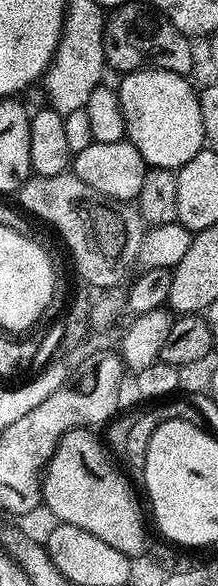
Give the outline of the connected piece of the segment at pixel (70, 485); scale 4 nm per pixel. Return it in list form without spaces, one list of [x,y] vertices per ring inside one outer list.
[[[72,428],[62,439],[58,442],[56,449],[54,449],[51,458],[49,458],[46,467],[42,472],[42,504],[46,509],[49,508],[50,511],[53,512],[57,517],[55,518],[59,523],[69,524],[70,526],[78,526],[82,530],[86,530],[90,534],[94,534],[94,538],[102,538],[102,542],[106,542],[106,546],[114,546],[114,550],[118,550],[123,554],[123,556],[127,556],[129,558],[133,558],[135,556],[143,556],[145,555],[146,549],[144,548],[148,544],[148,536],[144,533],[144,516],[146,520],[146,512],[140,509],[140,500],[136,497],[136,492],[132,489],[132,484],[127,480],[126,477],[120,473],[120,468],[115,464],[114,461],[108,457],[108,452],[106,449],[100,445],[100,440],[95,436],[95,431],[89,430],[88,428]]]

